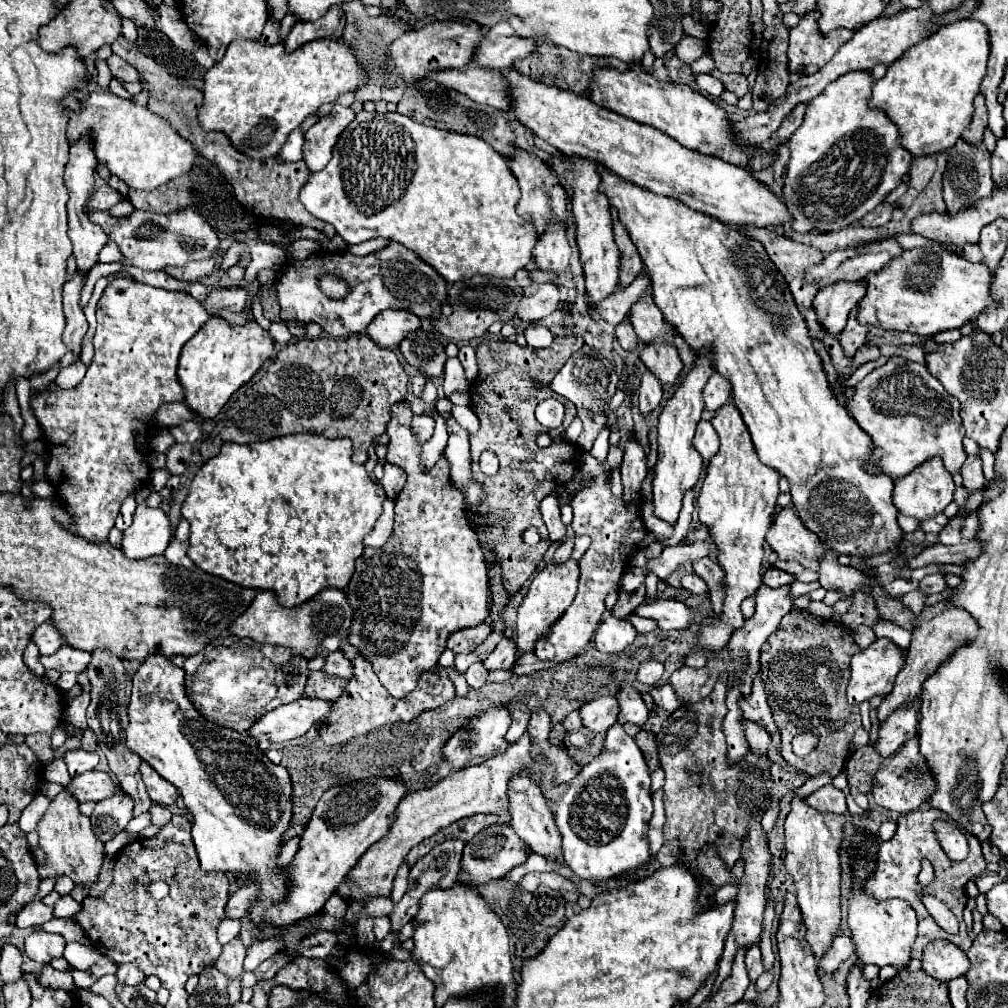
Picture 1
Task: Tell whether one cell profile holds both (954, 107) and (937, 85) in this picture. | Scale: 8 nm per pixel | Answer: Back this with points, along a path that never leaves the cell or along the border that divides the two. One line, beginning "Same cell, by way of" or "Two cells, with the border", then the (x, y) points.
Same cell, by way of (948, 95)

